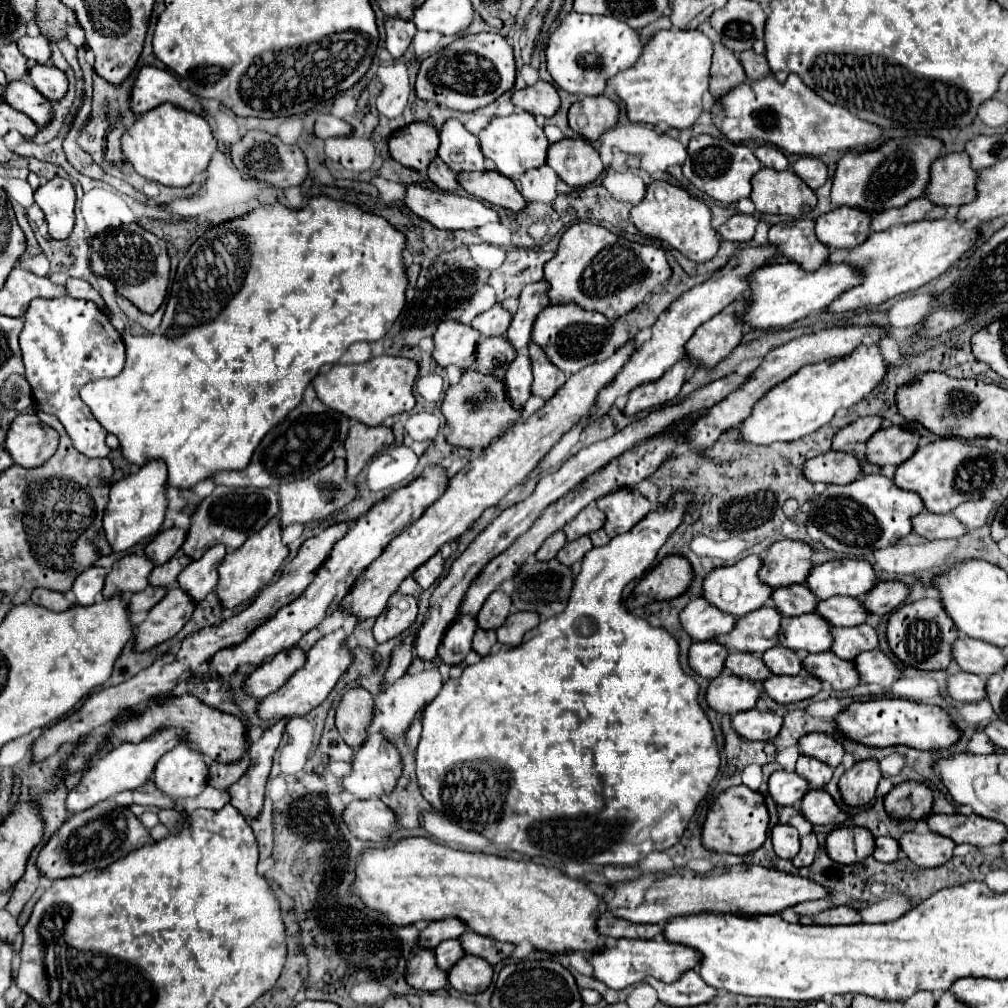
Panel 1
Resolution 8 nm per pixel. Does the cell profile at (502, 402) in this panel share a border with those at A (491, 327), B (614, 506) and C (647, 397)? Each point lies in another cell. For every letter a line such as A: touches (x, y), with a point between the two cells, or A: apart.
A: apart
B: apart
C: apart

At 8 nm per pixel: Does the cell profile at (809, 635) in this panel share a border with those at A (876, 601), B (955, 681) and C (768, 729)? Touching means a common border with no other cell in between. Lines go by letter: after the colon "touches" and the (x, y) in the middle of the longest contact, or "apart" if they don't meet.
A: apart
B: apart
C: apart

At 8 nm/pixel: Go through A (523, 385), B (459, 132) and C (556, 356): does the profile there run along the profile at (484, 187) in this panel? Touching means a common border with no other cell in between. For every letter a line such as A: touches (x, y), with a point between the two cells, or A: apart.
A: apart
B: touches (473, 170)
C: apart

